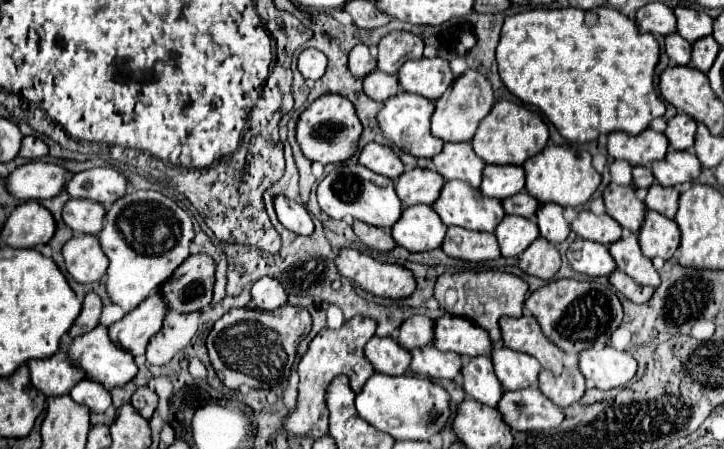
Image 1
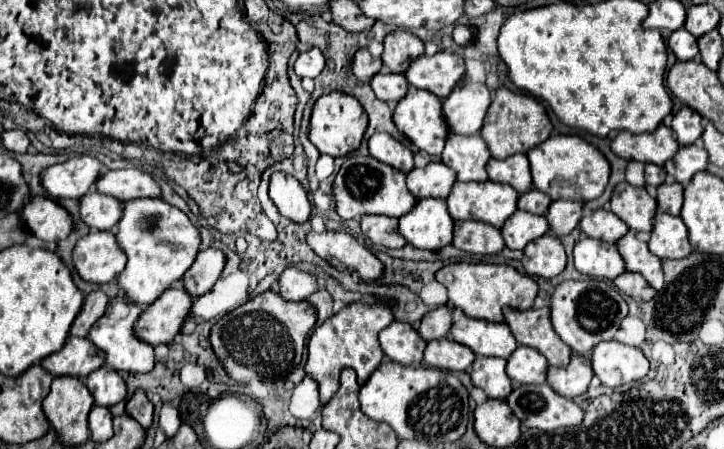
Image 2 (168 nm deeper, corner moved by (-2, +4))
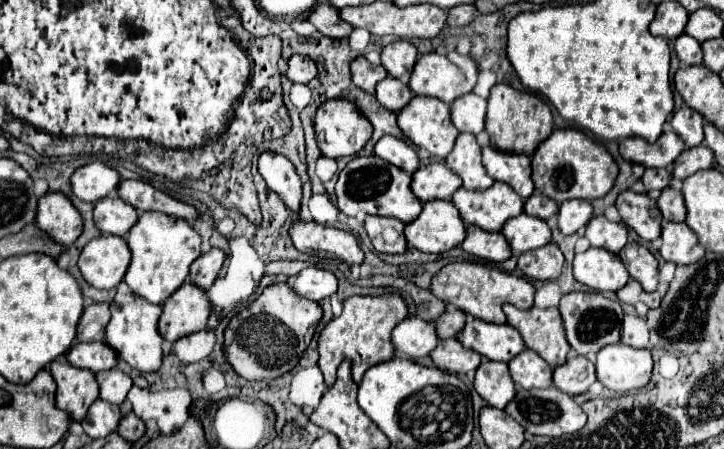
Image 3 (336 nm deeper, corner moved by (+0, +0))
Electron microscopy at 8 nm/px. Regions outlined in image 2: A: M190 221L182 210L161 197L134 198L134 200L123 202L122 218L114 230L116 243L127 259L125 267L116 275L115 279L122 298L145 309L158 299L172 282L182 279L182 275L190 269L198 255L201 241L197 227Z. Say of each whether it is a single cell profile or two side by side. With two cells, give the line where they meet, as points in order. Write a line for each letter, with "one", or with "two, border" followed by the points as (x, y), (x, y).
A: one

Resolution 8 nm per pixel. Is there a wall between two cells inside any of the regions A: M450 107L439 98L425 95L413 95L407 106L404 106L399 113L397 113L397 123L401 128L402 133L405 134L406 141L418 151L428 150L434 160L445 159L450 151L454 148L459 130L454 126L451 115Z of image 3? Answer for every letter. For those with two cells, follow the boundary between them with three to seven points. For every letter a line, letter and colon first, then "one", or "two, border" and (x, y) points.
A: one

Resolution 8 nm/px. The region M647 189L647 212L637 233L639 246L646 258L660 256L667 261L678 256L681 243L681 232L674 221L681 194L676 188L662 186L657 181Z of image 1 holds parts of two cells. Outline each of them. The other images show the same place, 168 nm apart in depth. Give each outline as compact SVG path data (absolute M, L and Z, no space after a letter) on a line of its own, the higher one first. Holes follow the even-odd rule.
M657 181L647 188L648 194L645 197L647 210L655 210L666 218L675 218L679 207L680 192L674 187L662 186Z
M647 210L637 238L646 258L654 259L660 256L667 261L678 256L681 243L678 223L655 210Z

